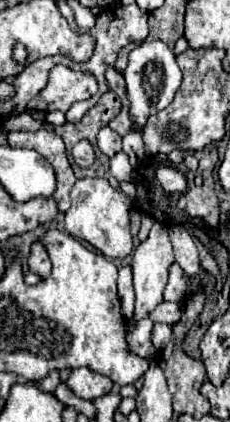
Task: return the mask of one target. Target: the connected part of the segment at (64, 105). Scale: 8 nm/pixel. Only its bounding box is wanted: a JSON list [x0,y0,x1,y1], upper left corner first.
[35,66,97,113]

